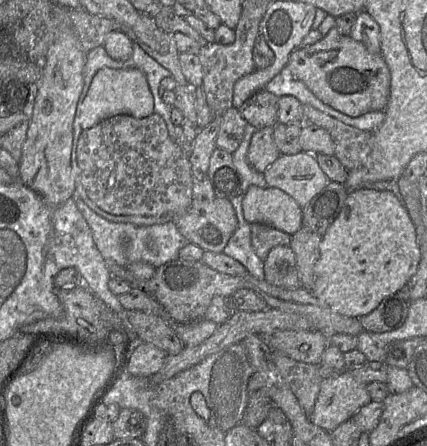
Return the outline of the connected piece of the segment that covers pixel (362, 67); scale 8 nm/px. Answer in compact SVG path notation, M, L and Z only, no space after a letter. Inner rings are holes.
M336 25L313 45L294 50L287 66L323 103L351 117L386 109L391 73L381 54L370 53L361 43L342 34Z

